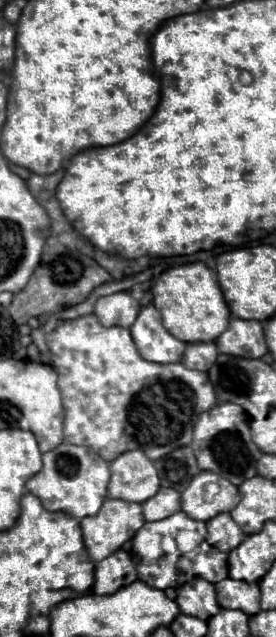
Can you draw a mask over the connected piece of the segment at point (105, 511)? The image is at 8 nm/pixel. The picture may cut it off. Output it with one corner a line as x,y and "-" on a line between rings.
108,498
96,516
82,518
82,536
88,556
94,562
116,552
144,526
142,504

